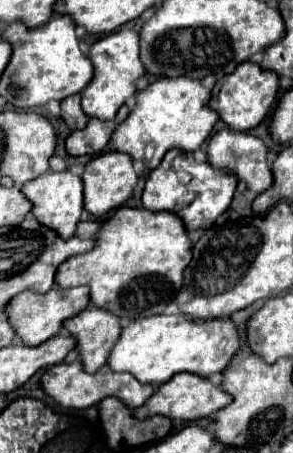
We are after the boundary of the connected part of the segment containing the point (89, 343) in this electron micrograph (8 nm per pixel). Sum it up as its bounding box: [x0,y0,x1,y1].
[63,306,121,372]

